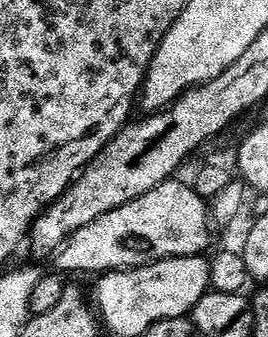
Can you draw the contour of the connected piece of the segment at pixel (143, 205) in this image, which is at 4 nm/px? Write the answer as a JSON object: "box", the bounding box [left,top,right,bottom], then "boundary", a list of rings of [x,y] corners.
{"box":[54,179,211,275],"boundary":[[[172,179],[161,183],[153,191],[133,199],[133,203],[125,203],[117,207],[117,211],[109,211],[109,215],[101,215],[91,223],[81,227],[73,236],[68,237],[54,254],[54,268],[60,274],[95,273],[102,275],[120,269],[136,269],[148,265],[151,261],[163,261],[167,257],[197,257],[206,254],[211,245],[211,237],[207,234],[209,226],[209,205],[204,198],[198,197],[186,180]]]}

